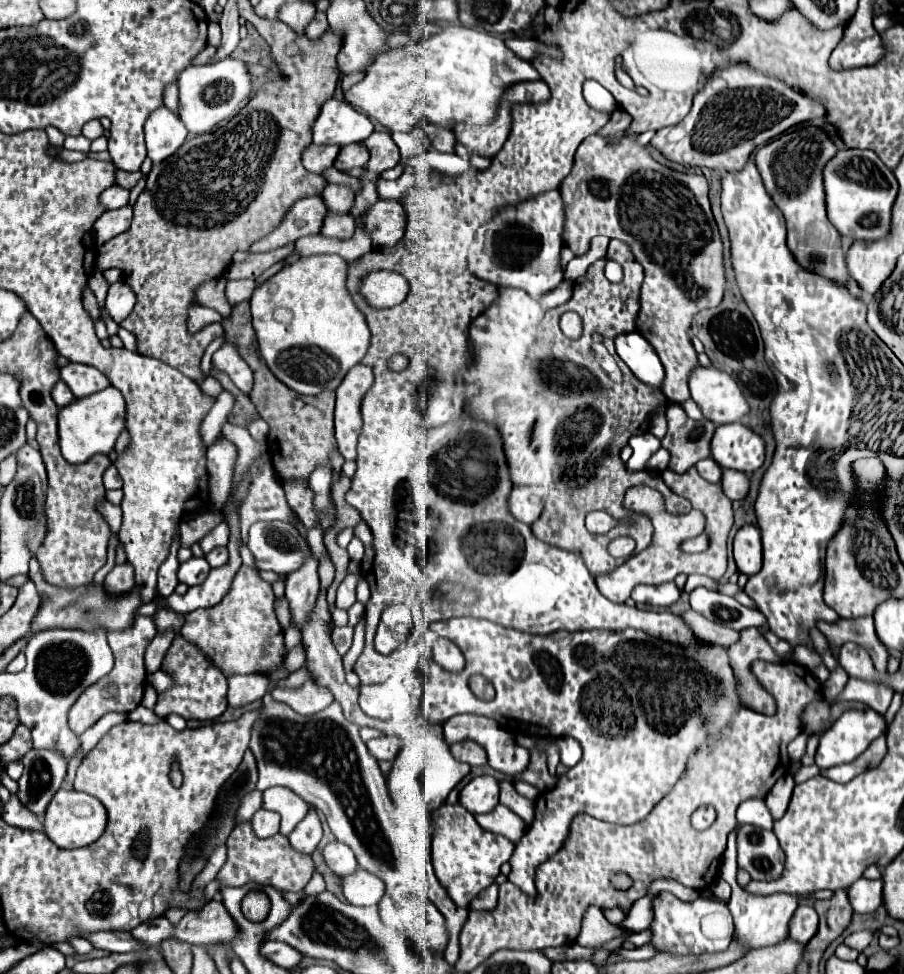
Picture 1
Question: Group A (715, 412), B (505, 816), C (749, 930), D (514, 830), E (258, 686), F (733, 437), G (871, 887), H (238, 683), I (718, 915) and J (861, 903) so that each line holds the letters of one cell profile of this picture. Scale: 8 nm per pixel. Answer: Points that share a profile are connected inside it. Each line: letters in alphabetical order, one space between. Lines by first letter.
A
B D
C
E H
F
G J
I

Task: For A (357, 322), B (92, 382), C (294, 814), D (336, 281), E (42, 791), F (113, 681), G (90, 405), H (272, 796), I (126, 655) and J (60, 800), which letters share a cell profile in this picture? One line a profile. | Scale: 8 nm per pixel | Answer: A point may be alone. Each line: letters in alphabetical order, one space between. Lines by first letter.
A D
B
C H
E
F I
G
J

